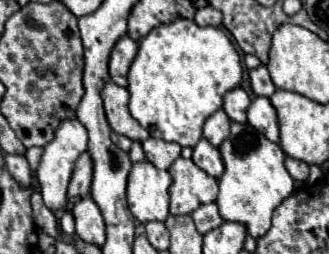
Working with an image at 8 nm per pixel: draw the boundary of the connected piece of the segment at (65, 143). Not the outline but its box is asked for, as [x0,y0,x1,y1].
[37,120,87,212]

